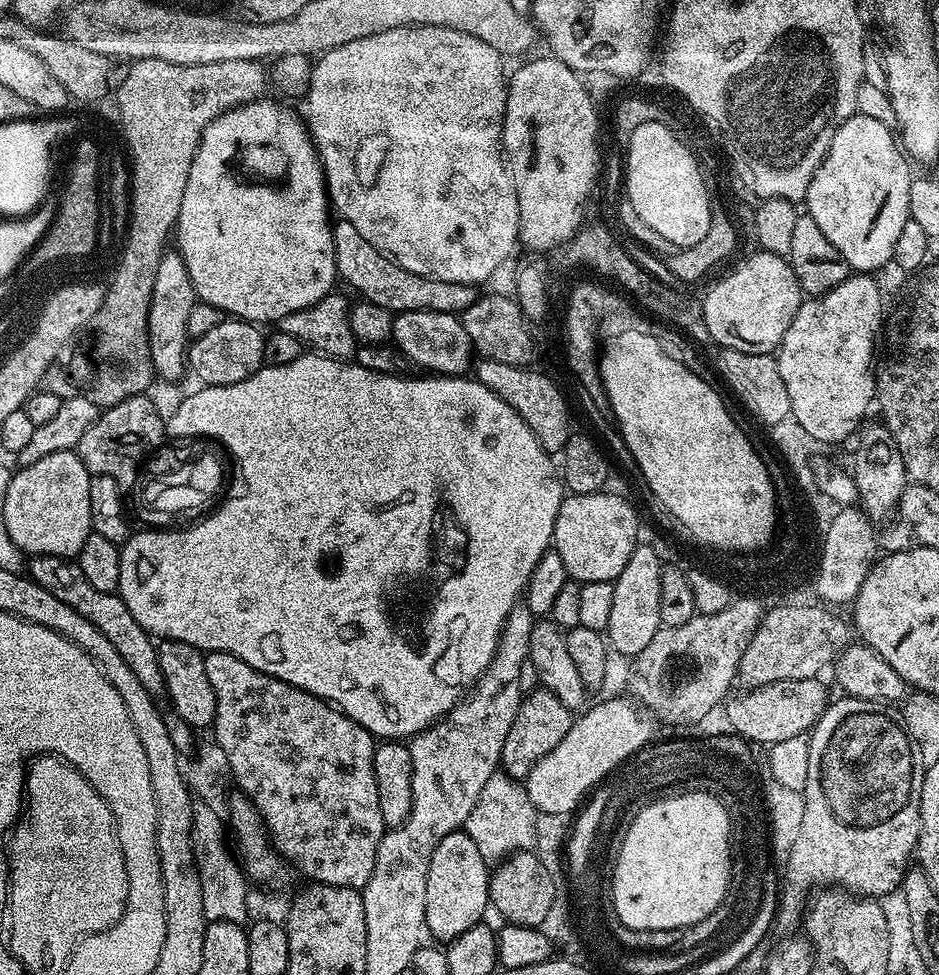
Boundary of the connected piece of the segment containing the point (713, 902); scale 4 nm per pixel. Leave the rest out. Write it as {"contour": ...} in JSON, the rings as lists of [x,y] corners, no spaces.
{"contour":[[[684,792],[680,795],[666,796],[644,804],[645,808],[632,820],[632,825],[624,832],[624,841],[620,844],[620,853],[614,857],[612,869],[612,900],[619,923],[634,930],[674,930],[685,928],[694,922],[702,922],[711,912],[717,911],[728,892],[728,879],[732,876],[732,848],[730,843],[729,821],[726,808],[708,792]]]}

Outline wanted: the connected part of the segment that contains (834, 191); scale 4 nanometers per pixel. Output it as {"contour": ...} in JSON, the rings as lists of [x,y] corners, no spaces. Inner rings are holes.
{"contour":[[[863,114],[851,116],[849,120],[842,122],[830,142],[826,158],[818,166],[810,182],[806,197],[807,215],[812,216],[822,229],[822,234],[826,234],[826,238],[830,238],[834,246],[838,246],[838,254],[846,258],[849,269],[860,274],[875,273],[875,268],[891,261],[894,242],[898,242],[898,233],[909,220],[910,182],[914,179],[914,172],[908,169],[909,157],[902,151],[893,129],[889,128],[878,117]]]}

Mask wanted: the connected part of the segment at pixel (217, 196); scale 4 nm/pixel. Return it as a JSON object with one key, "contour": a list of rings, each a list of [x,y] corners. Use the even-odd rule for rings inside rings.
{"contour":[[[261,98],[248,104],[239,104],[229,112],[214,118],[214,122],[206,126],[198,150],[194,154],[194,162],[190,166],[190,178],[186,178],[186,190],[182,194],[182,206],[174,229],[174,244],[179,251],[182,268],[188,271],[185,272],[186,279],[194,286],[197,301],[214,306],[220,313],[229,317],[247,320],[257,326],[265,326],[264,324],[270,323],[271,320],[272,323],[278,322],[298,310],[314,306],[323,296],[333,291],[332,283],[337,283],[338,280],[332,237],[333,221],[328,220],[328,185],[324,183],[324,168],[320,164],[320,155],[316,152],[316,143],[308,133],[307,123],[299,115],[296,117],[286,105],[268,99]]]}

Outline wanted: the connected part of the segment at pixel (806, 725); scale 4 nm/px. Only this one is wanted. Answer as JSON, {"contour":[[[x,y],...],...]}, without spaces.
{"contour":[[[816,678],[770,682],[769,685],[744,690],[741,696],[733,695],[726,704],[729,724],[727,727],[756,746],[771,746],[786,742],[786,738],[805,735],[816,725],[830,703],[830,695],[828,696],[827,690],[819,682]]]}

